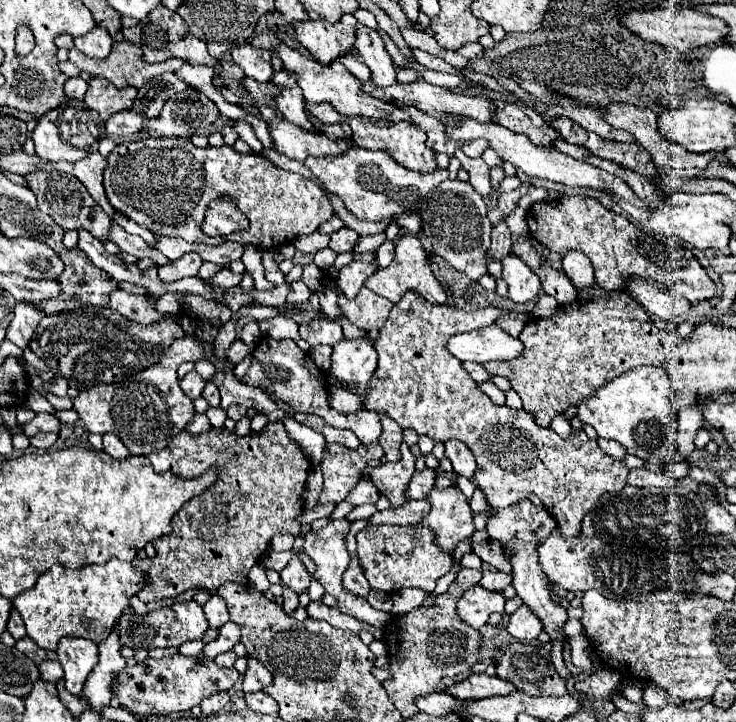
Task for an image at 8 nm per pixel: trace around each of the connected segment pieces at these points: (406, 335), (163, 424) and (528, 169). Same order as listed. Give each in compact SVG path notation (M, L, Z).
M408 290L378 330L374 346L380 362L364 406L388 414L402 428L412 428L436 442L452 438L464 442L478 462L472 482L484 492L492 508L508 508L534 494L558 520L562 534L570 538L580 534L584 514L596 506L602 494L620 492L626 486L628 468L622 460L602 452L596 440L590 440L582 430L562 440L554 430L536 426L532 414L496 406L468 378L462 362L444 348L444 338L490 326L504 314L510 312L494 306L480 310L460 310L448 304L434 306Z
M184 336L172 342L164 352L164 358L148 370L136 372L132 378L116 384L98 384L88 390L80 390L72 400L74 410L80 414L80 420L90 432L116 434L132 454L148 454L152 450L162 450L168 442L186 428L194 416L194 404L186 398L178 384L176 370L182 362L202 360L204 348L194 336Z
M466 118L464 122L460 122L458 128L450 128L446 126L446 134L448 138L456 140L456 142L468 142L468 140L476 140L476 138L484 138L490 142L490 146L496 150L496 154L504 160L504 162L512 162L516 168L520 168L526 176L532 176L532 178L544 178L544 180L552 180L556 184L562 184L562 186L570 186L570 188L596 188L596 190L602 190L602 192L612 192L614 196L618 198L624 198L628 202L632 202L634 206L638 204L640 208L644 208L646 204L632 192L632 188L616 178L614 174L608 174L600 168L594 168L590 166L588 162L584 160L574 160L572 156L568 154L562 154L554 148L542 148L542 146L536 146L528 140L526 134L516 134L500 124L480 124L476 120L470 120Z

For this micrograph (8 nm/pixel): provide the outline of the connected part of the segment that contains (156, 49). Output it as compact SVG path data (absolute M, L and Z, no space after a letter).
M158 6L156 10L152 10L150 20L146 18L146 22L140 22L134 28L124 28L124 38L138 44L144 50L144 60L146 62L164 62L164 60L170 60L170 58L182 58L188 64L206 64L206 66L212 66L212 68L218 66L218 60L214 60L208 54L206 44L200 38L196 38L188 32L188 26L180 18L180 14L172 12L172 10L166 10L164 6Z

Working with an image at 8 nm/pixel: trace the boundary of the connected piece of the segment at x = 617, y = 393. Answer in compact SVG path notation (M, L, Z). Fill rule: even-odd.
M638 366L628 374L608 382L576 406L576 416L582 424L592 426L598 436L620 442L628 454L642 460L668 458L674 448L674 406L670 402L670 378L664 368Z

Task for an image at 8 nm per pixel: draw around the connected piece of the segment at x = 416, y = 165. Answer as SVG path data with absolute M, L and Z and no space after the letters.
M318 104L314 106L318 108L318 112L314 114L320 122L324 124L350 124L354 140L360 148L368 148L368 150L386 150L396 162L400 162L400 166L406 166L408 170L416 170L416 172L432 172L438 168L436 164L436 156L434 152L426 146L426 134L414 126L412 122L390 122L390 120L372 120L372 118L364 118L364 116L342 116L336 114L336 110L330 104Z

